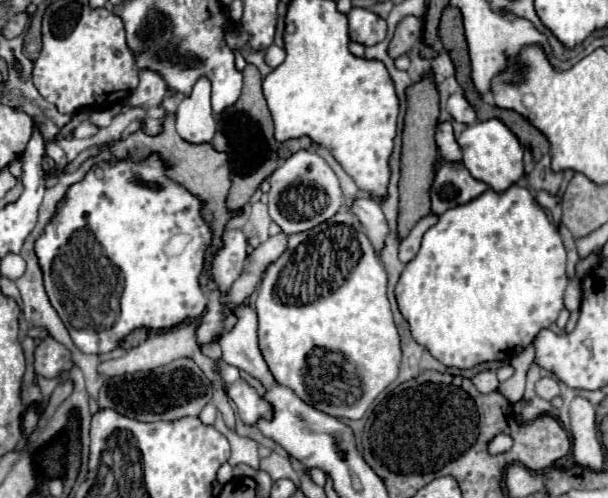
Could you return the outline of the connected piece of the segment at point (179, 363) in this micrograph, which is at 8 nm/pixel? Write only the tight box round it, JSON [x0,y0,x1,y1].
[99,359,211,421]

